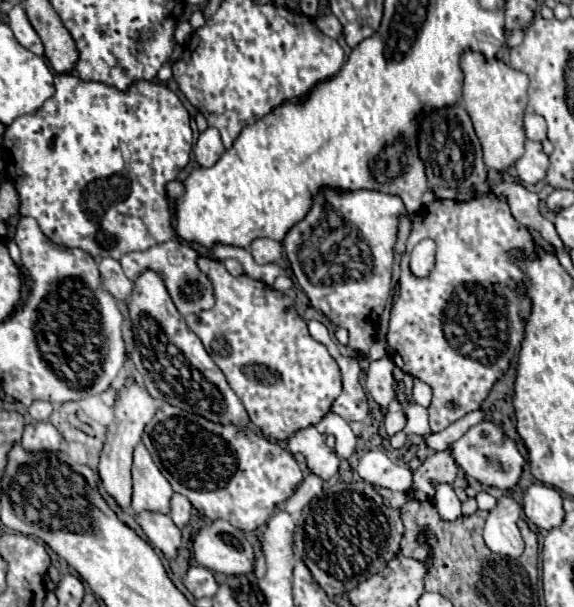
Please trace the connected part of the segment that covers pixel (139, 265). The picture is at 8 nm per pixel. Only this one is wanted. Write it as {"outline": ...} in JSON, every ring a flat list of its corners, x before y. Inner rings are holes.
{"outline":[[174,239,174,241,168,241,168,243,160,243,160,245,156,245,148,251,132,251,128,255,122,255,120,265,122,265,122,269,124,269,124,273,130,281,136,279,138,273,142,273,144,269,148,269,148,267,154,269,164,279,166,289,168,289,170,297,174,299,174,305,186,317,190,313,200,313,200,311,210,309,214,305,212,285,210,285,208,277,196,267,196,259,198,259,198,253,190,245],[188,279,190,279,190,283,188,283]]}

